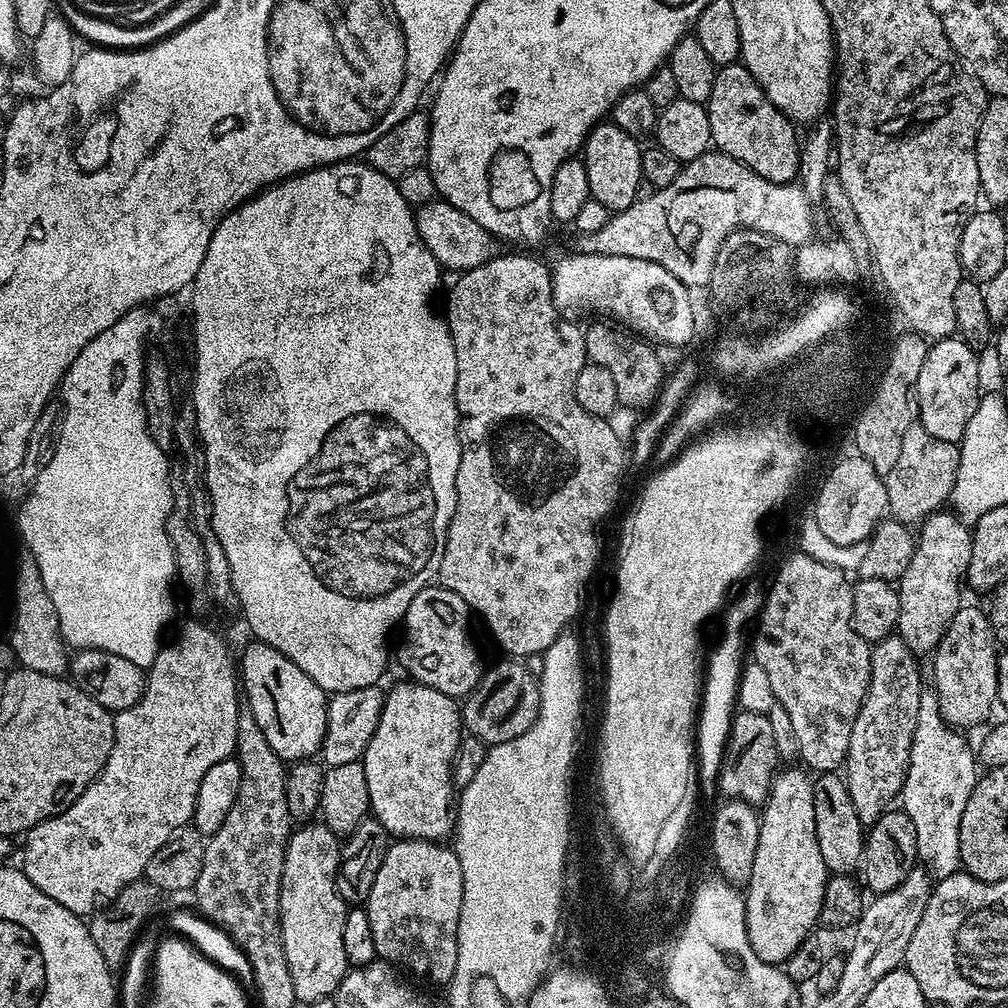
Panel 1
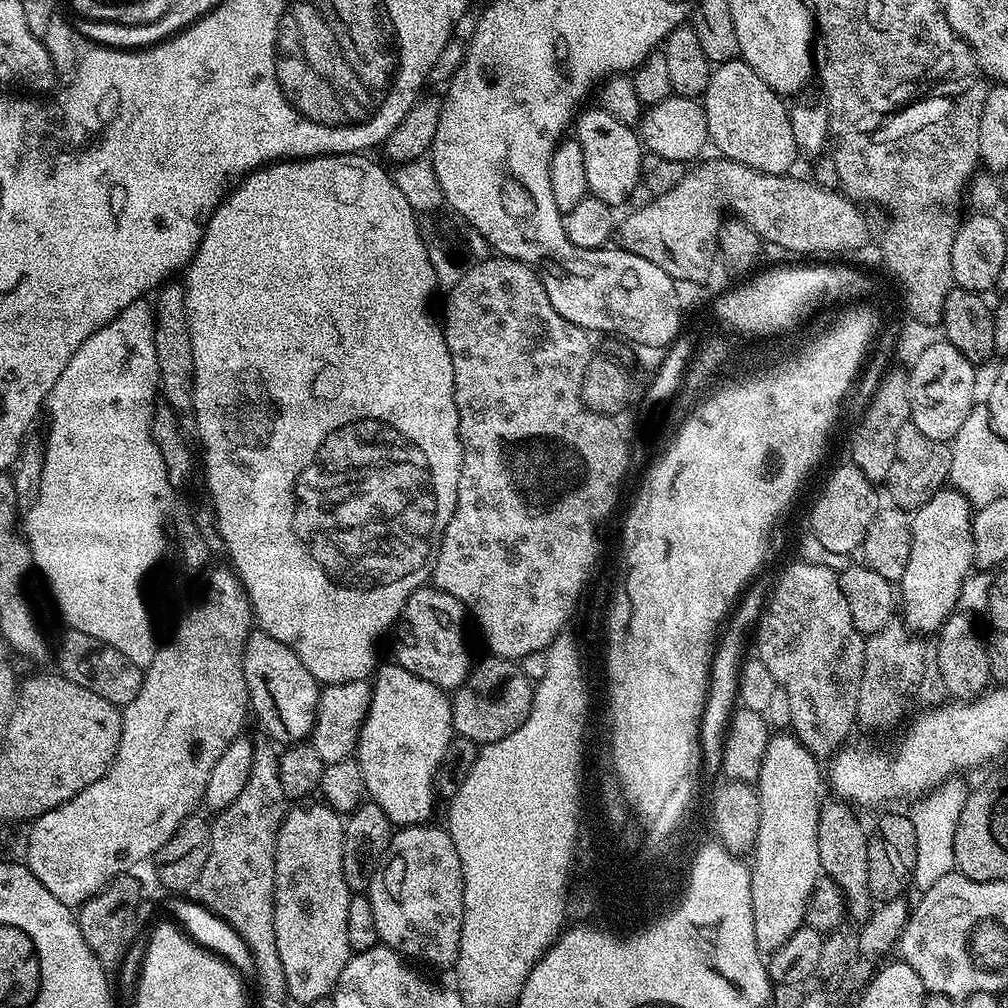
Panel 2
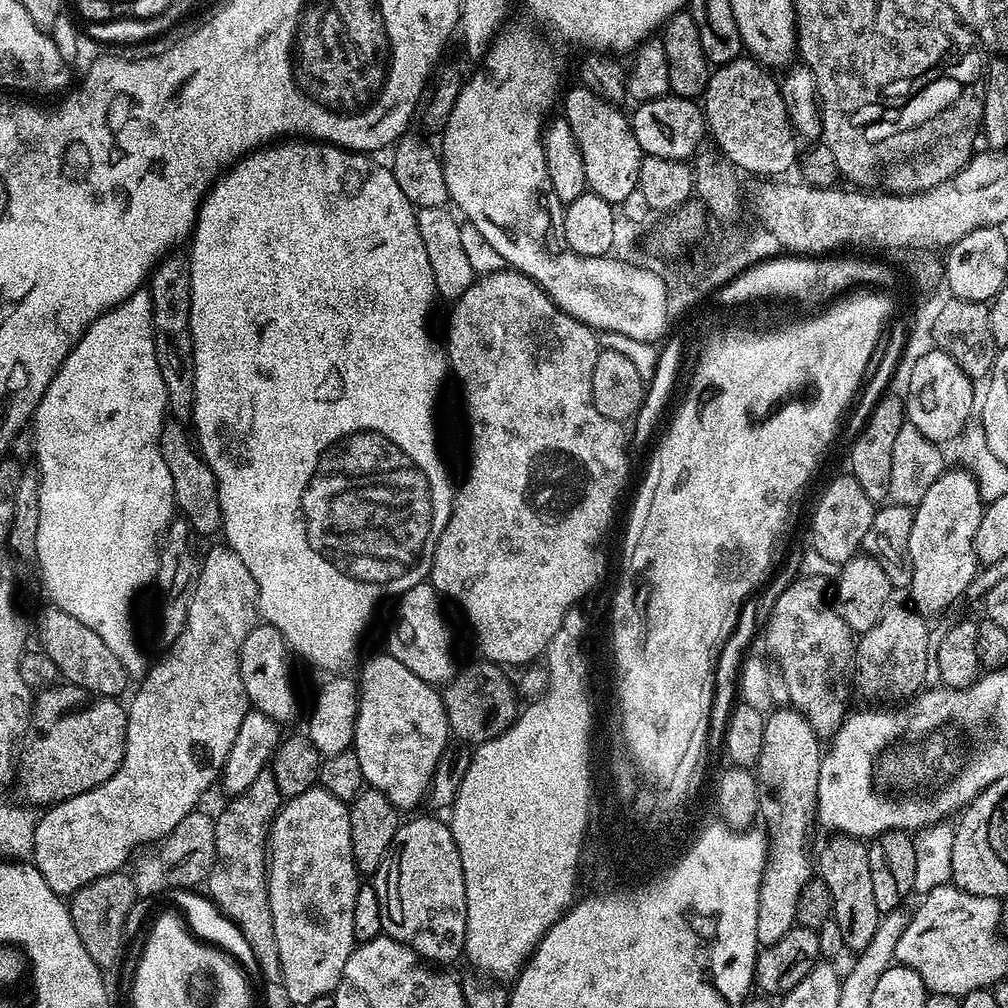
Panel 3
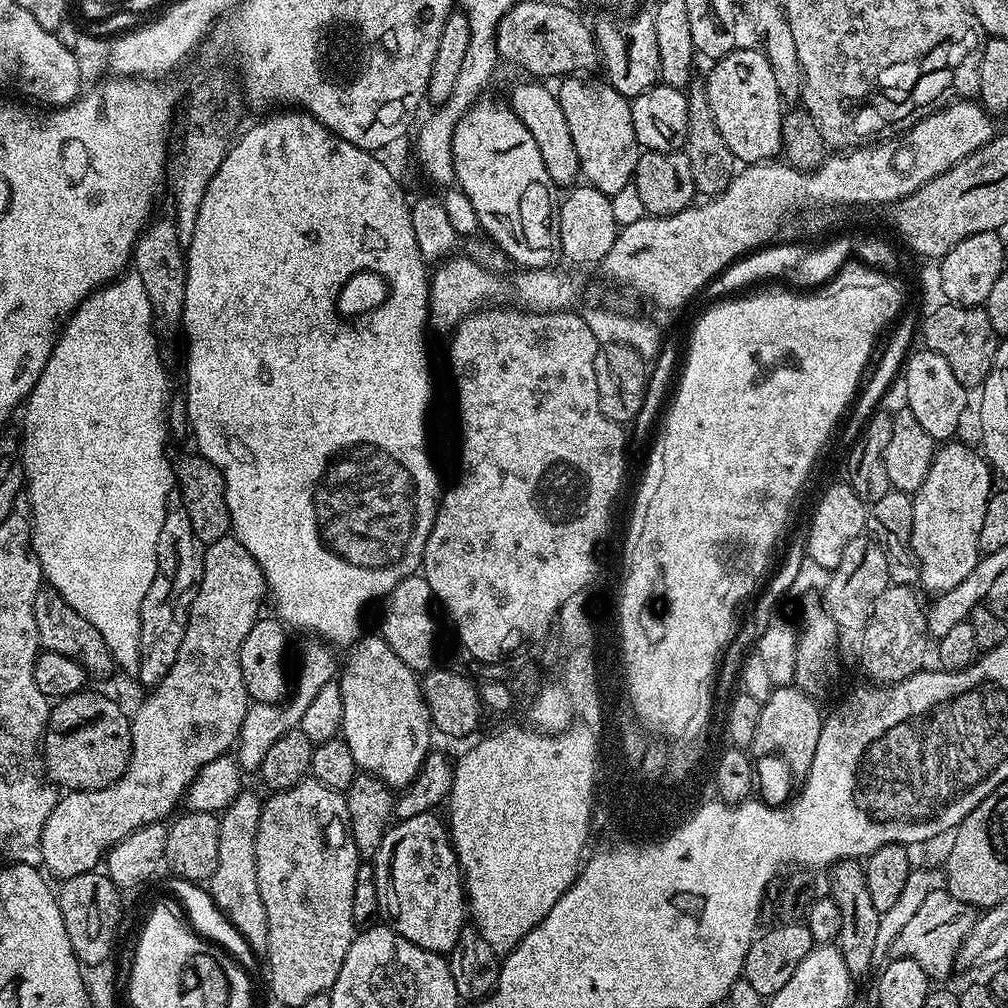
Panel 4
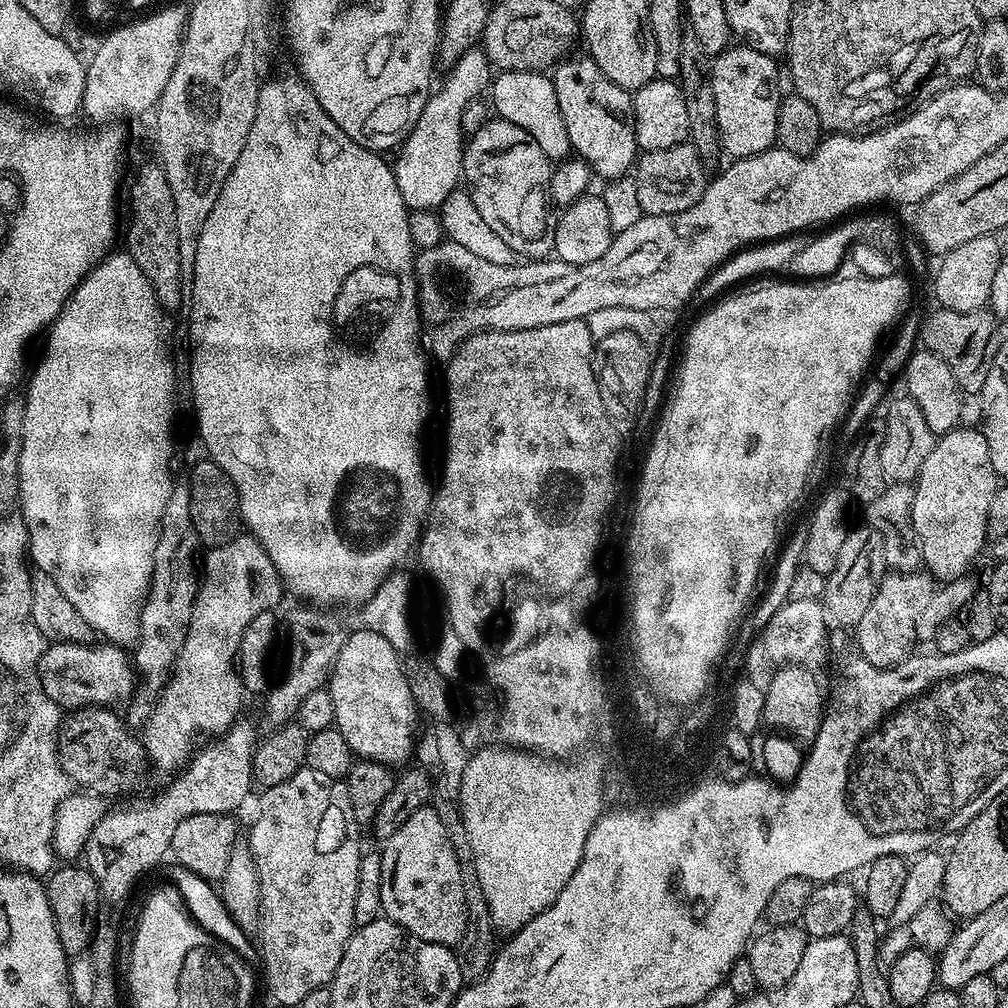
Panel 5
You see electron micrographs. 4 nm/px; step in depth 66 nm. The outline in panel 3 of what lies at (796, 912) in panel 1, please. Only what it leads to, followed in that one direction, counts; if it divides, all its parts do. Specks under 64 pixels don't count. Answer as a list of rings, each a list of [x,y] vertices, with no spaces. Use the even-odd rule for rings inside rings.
[[[791,706],[777,707],[767,713],[762,730],[762,750],[756,759],[754,771],[761,781],[768,780],[772,793],[762,800],[762,820],[768,823],[770,847],[764,861],[764,873],[758,890],[758,942],[761,946],[773,944],[782,938],[796,924],[796,907],[798,894],[802,894],[802,886],[814,876],[814,856],[808,853],[808,835],[812,832],[812,824],[817,823],[816,803],[818,802],[818,774],[820,773],[820,757],[822,740],[816,731],[806,722],[803,714]]]

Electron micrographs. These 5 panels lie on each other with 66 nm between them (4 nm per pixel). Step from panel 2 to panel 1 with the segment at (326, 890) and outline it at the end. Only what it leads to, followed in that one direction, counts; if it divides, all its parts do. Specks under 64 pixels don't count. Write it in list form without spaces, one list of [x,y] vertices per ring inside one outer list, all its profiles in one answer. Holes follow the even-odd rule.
[[[323,822],[297,827],[286,846],[280,891],[280,933],[286,950],[286,966],[290,966],[290,978],[294,978],[294,994],[304,1006],[327,996],[335,997],[336,987],[350,971],[346,949],[342,947],[342,929],[349,905],[336,889],[341,851],[341,837]]]

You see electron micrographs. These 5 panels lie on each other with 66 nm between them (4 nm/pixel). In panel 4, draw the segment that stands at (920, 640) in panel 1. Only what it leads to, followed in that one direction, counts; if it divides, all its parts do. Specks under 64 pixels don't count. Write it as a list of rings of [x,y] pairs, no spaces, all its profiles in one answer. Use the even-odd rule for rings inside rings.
[[[948,442],[943,445],[944,448],[935,453],[932,457],[932,465],[926,474],[926,478],[922,482],[922,486],[912,496],[912,505],[914,506],[914,526],[912,527],[912,545],[914,546],[914,554],[918,554],[918,562],[920,563],[920,583],[921,589],[932,592],[931,594],[939,594],[948,590],[953,590],[954,586],[958,585],[968,574],[974,569],[976,563],[982,557],[980,550],[980,535],[982,534],[982,521],[986,519],[986,506],[988,499],[992,496],[994,485],[992,485],[992,476],[994,480],[994,472],[990,467],[987,459],[979,451],[976,452],[972,448],[967,448],[964,444],[956,444],[957,442]]]

